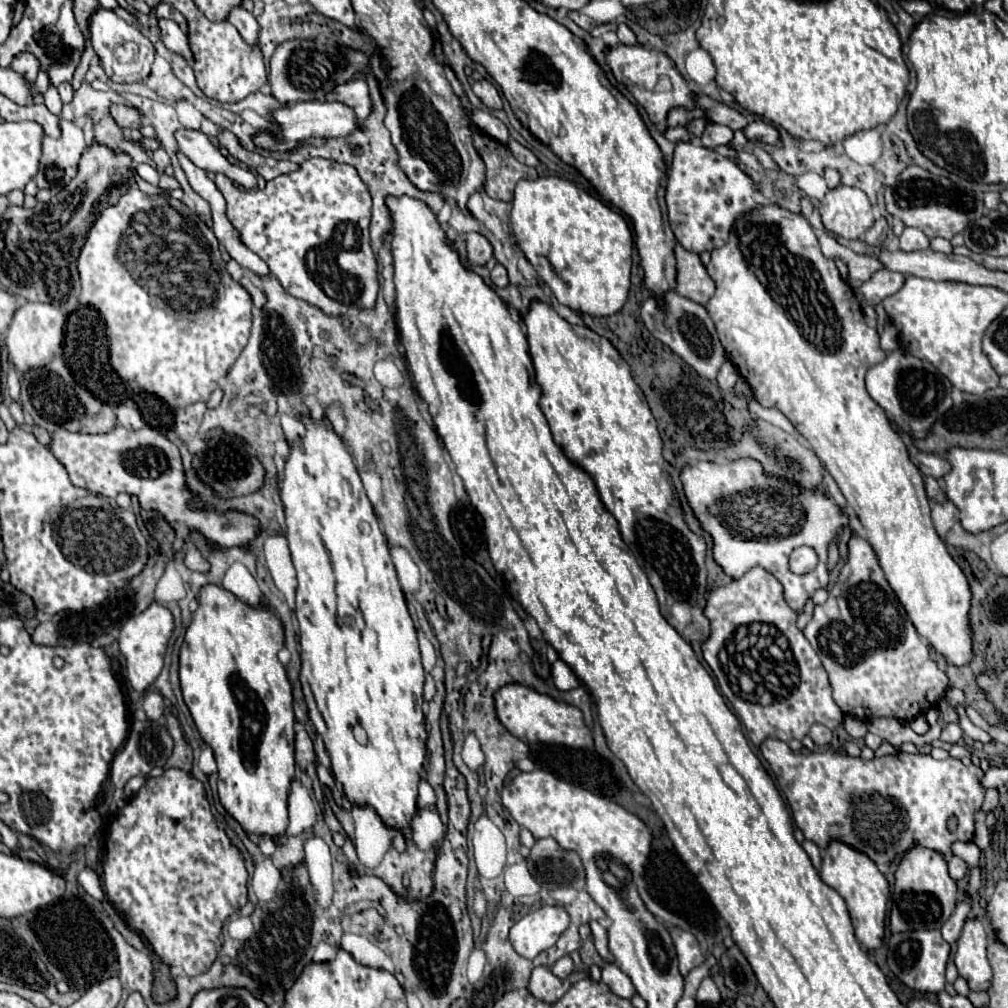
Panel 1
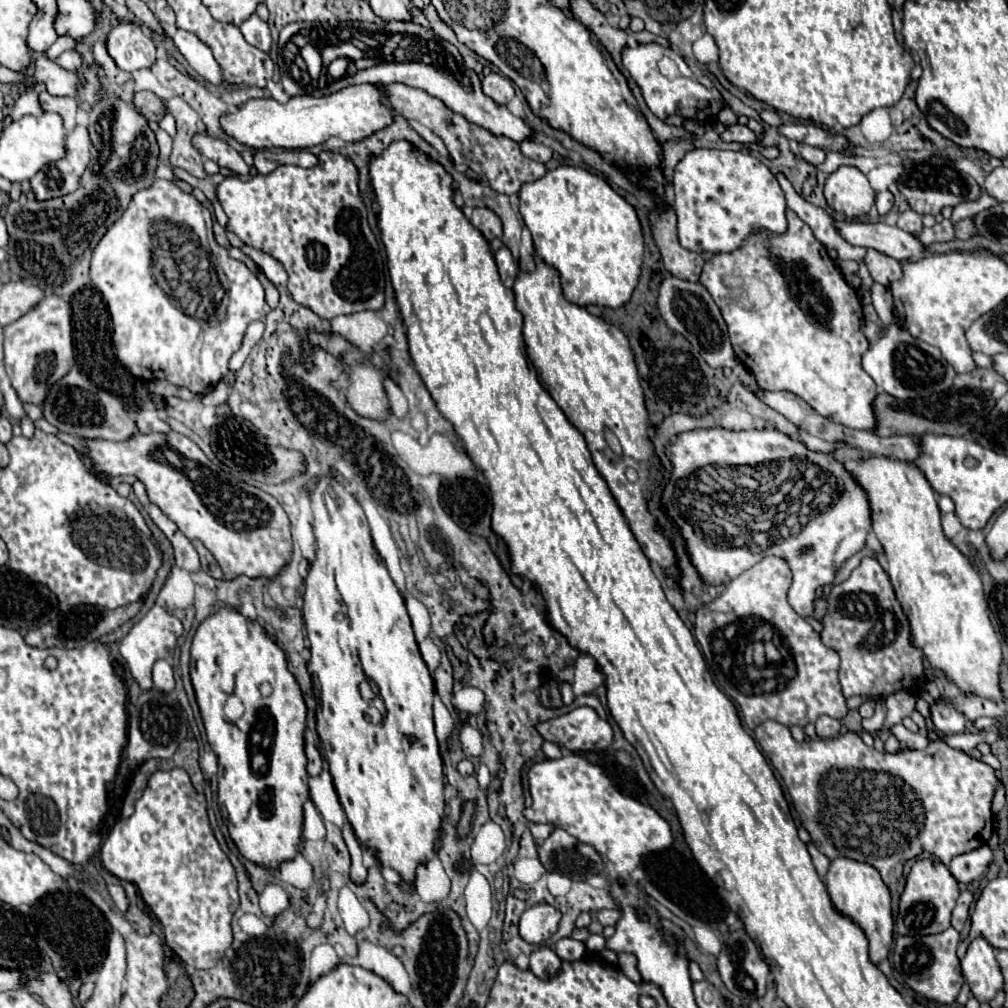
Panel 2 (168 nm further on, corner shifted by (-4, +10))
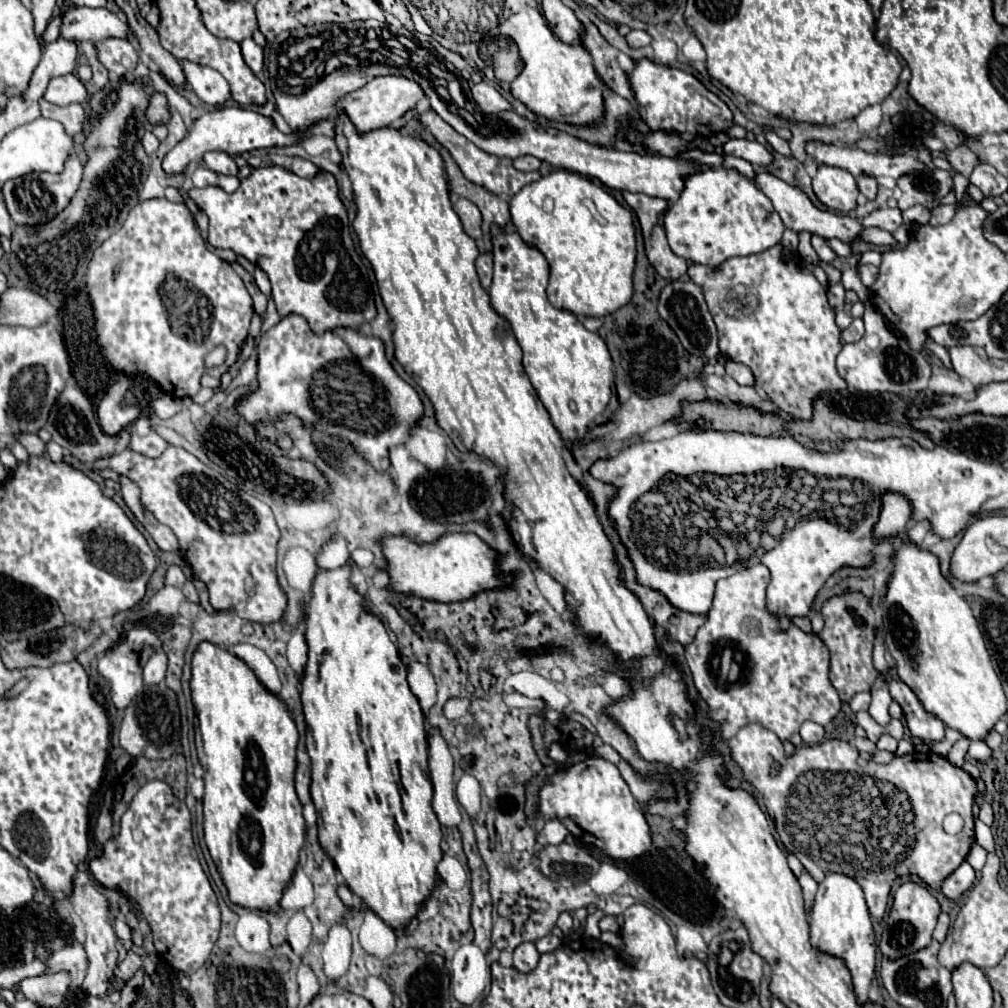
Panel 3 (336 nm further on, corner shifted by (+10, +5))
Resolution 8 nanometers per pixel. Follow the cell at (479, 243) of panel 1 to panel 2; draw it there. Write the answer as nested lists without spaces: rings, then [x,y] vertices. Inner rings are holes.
[[[474,207],[470,221],[472,221],[472,225],[474,225],[476,229],[482,231],[482,235],[484,235],[488,241],[492,241],[492,239],[496,239],[496,237],[502,237],[500,217],[498,217],[492,209],[488,209],[488,207]]]

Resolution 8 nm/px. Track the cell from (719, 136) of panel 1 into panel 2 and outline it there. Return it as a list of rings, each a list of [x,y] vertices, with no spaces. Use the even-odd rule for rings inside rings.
[[[732,125],[720,137],[728,143],[732,143],[732,141],[736,141],[736,143],[760,143],[760,137],[754,131],[750,131],[746,125]]]

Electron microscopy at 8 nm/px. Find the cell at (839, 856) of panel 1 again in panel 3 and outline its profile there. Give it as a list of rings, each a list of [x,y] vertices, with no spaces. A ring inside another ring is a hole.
[[[828,874],[818,884],[816,900],[810,910],[810,940],[812,946],[830,952],[846,962],[852,972],[858,1002],[866,1002],[868,988],[876,970],[876,938],[864,892],[854,878],[844,874]]]

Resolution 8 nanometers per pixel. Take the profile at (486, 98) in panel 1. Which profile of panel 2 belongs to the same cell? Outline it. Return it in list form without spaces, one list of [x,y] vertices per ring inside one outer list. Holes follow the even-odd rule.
[[[498,73],[486,75],[482,79],[482,87],[484,87],[484,93],[490,99],[494,99],[498,105],[506,105],[508,101],[514,99],[514,87],[512,87],[512,83],[506,77],[498,75]]]

